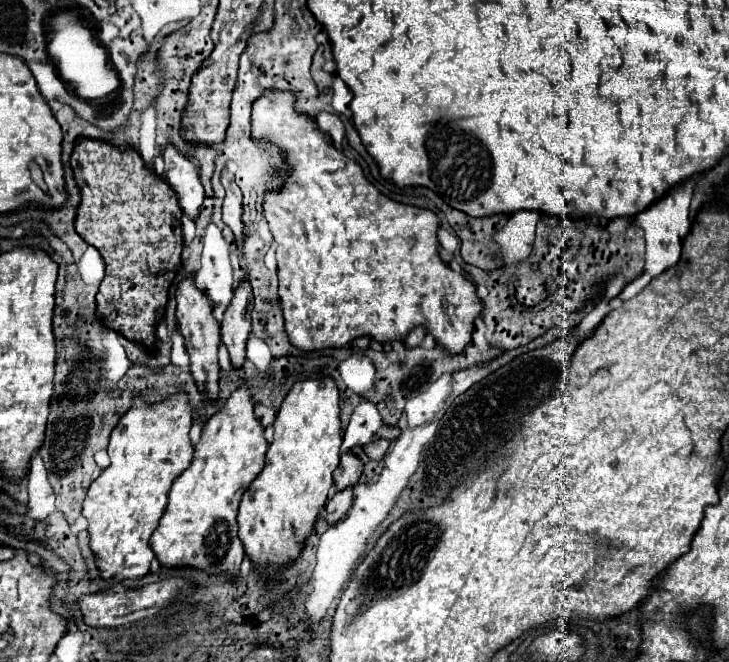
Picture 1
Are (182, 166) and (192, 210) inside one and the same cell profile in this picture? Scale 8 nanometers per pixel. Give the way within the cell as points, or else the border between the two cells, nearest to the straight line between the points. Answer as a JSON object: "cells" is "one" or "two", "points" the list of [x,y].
{"cells":"one","points":[[186,188]]}

